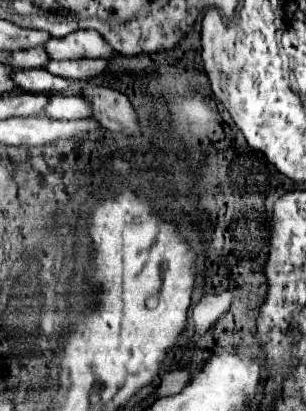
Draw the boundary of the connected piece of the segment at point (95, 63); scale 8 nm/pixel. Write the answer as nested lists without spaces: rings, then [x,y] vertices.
[[[79,59],[79,61],[51,61],[45,69],[53,75],[73,79],[73,81],[87,81],[105,73],[109,61],[107,59]]]

